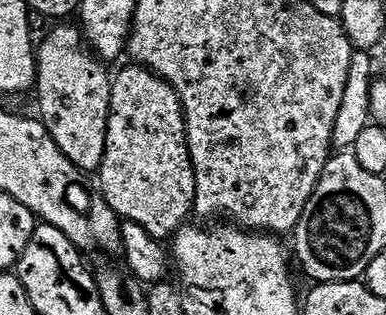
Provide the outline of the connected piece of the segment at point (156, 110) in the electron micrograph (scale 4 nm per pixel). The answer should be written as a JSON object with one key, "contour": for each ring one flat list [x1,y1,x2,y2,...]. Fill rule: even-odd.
{"contour":[[130,65,124,71,114,72,111,80,111,112,107,122,107,144,105,145,105,157,97,172,99,183,103,186,103,199,120,215,120,220,141,225,149,234,160,241,167,241,174,236,180,227,188,222,187,214,192,214,195,206,195,170,191,154,187,148,187,119,183,116,183,103,179,95,174,91,160,75,154,75,146,67]]}

